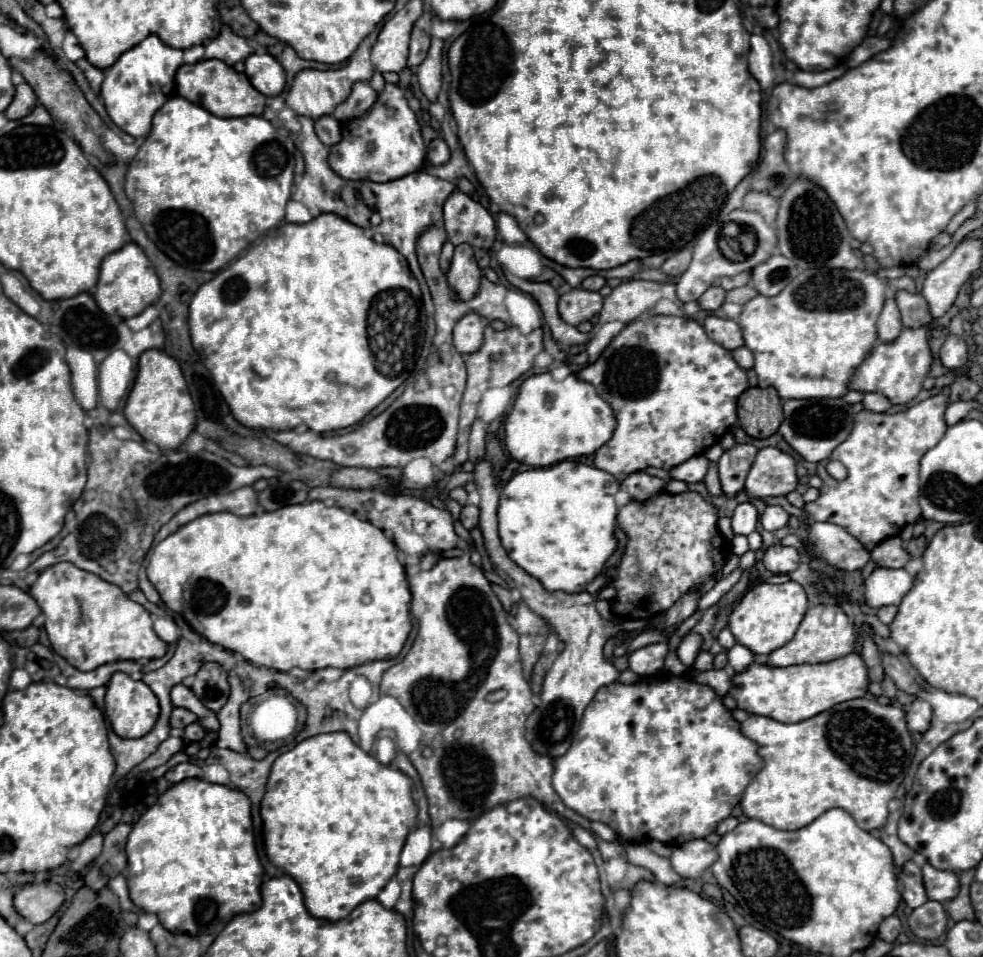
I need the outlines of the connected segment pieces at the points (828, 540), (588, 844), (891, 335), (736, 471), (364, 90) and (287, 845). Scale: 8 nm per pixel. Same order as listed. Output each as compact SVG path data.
M812 523L808 527L810 551L838 571L858 571L870 561L870 553L834 523Z
M574 827L572 835L574 835L574 839L576 839L578 843L582 843L586 849L590 849L590 851L596 849L596 837L594 837L590 831L586 831L586 829L582 829L582 827Z
M886 299L884 309L882 309L880 317L878 317L876 329L878 329L878 339L880 339L882 343L892 343L892 341L902 333L900 311L898 311L894 299Z
M734 445L732 449L724 451L724 455L718 459L718 469L720 469L720 483L722 491L732 497L738 491L744 489L744 479L754 463L758 449L754 445Z
M358 81L358 83L354 83L348 99L334 109L332 117L336 117L338 121L348 121L348 119L360 117L374 105L376 95L378 93L372 89L372 85L368 81Z
M338 731L338 733L326 733L326 735L316 735L310 739L304 739L302 743L298 743L292 751L282 753L270 771L270 779L266 785L266 795L262 799L260 805L260 813L263 822L264 842L268 859L284 869L284 873L292 875L294 881L300 885L304 901L306 901L306 909L312 913L312 917L318 919L326 919L326 921L340 921L344 917L348 917L352 913L354 907L358 907L360 903L378 897L378 893L384 889L384 885L396 875L398 871L398 861L400 861L400 853L404 847L404 841L408 837L408 833L412 831L412 827L416 827L418 819L416 819L416 805L412 799L412 779L406 777L402 771L392 769L388 765L382 765L380 761L376 761L370 753L362 751L348 733Z

